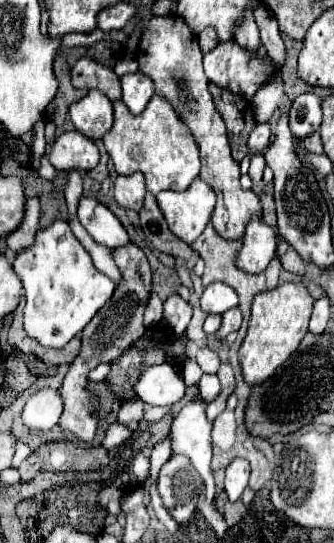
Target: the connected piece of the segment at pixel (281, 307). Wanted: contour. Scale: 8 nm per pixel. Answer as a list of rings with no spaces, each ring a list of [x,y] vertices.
[[[293,282],[261,292],[253,298],[247,336],[239,348],[243,380],[249,386],[255,386],[257,382],[265,382],[265,378],[273,376],[277,366],[281,366],[297,350],[309,326],[311,306],[313,306],[313,298],[307,292],[307,288],[303,284],[293,284]]]

